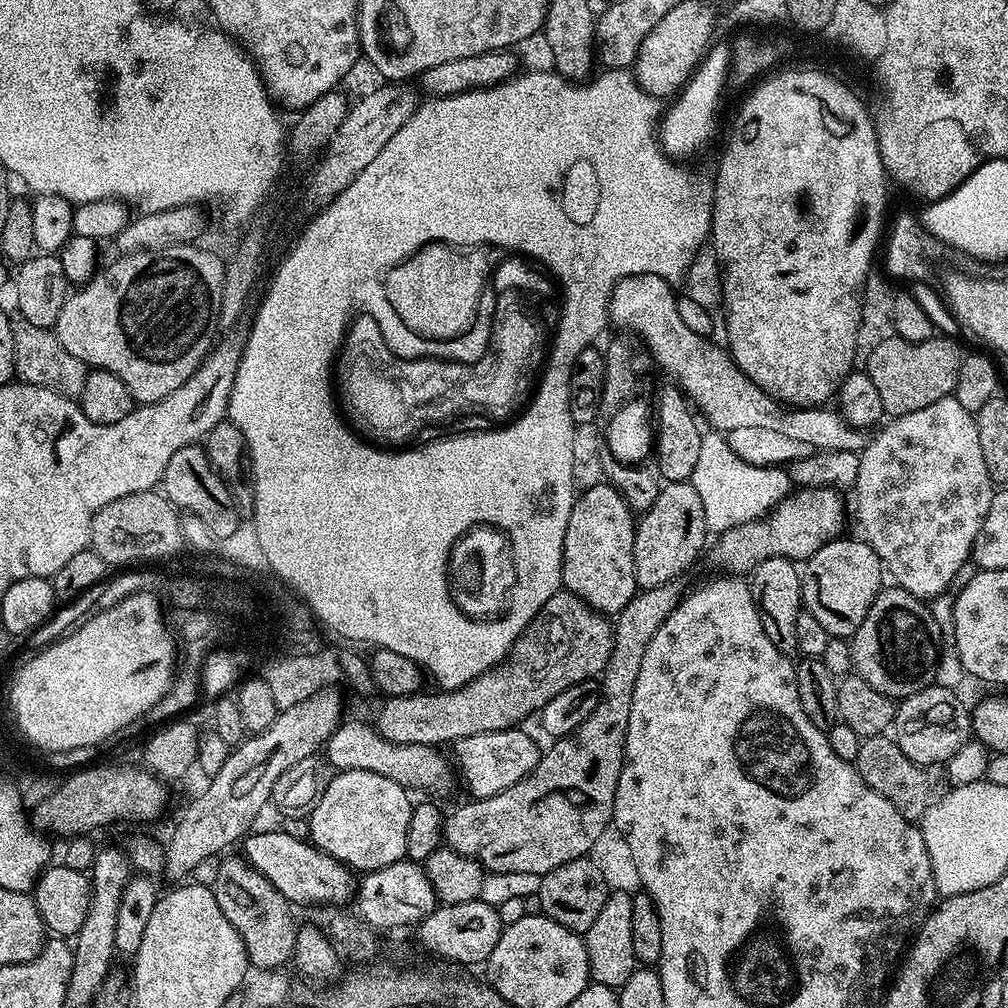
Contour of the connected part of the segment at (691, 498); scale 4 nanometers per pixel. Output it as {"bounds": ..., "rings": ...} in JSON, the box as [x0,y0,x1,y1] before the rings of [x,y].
{"bounds":[634,480,710,590],"rings":[[[673,480],[665,483],[660,489],[658,498],[654,498],[654,506],[639,517],[634,538],[634,574],[636,587],[643,590],[679,581],[680,575],[695,562],[704,548],[704,539],[710,533],[706,526],[706,510],[702,510],[702,498],[698,498],[698,490],[690,482]]]}

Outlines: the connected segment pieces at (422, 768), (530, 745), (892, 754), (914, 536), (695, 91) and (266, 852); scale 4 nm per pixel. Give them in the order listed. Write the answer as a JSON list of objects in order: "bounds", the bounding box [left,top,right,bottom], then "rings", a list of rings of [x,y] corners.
[{"bounds":[326,720,448,790],"rings":[[[352,720],[341,723],[334,730],[332,737],[326,745],[326,759],[336,772],[346,770],[370,770],[370,774],[382,774],[382,778],[390,778],[398,782],[403,788],[415,790],[415,788],[440,788],[448,780],[448,764],[439,756],[437,749],[430,744],[399,744],[390,742],[378,734],[378,730],[371,724],[363,724],[360,720]]]},{"bounds":[456,726,541,800],"rings":[[[517,726],[506,730],[494,730],[486,734],[474,734],[464,740],[457,740],[456,764],[464,775],[464,784],[468,787],[468,796],[477,800],[485,800],[510,786],[514,782],[522,782],[534,766],[540,761],[541,745],[536,745],[530,737],[524,733],[523,727]]]},{"bounds":[854,735,934,822],"rings":[[[891,735],[863,737],[854,767],[856,773],[866,782],[866,786],[882,794],[882,798],[886,798],[886,802],[890,802],[890,806],[894,806],[898,814],[910,821],[919,822],[934,799],[932,784],[927,776],[929,773],[912,762]]]},{"bounds":[854,395,994,602],"rings":[[[950,395],[938,398],[938,402],[922,410],[889,419],[880,430],[858,453],[860,461],[854,495],[856,516],[864,531],[861,533],[878,554],[887,575],[891,579],[893,576],[899,587],[920,600],[932,602],[955,582],[964,563],[969,563],[972,547],[982,530],[982,522],[986,522],[994,495],[994,483],[983,458],[976,417],[956,400],[955,395]]]},{"bounds":[658,41,732,160],"rings":[[[715,41],[708,49],[707,55],[701,60],[691,79],[687,81],[674,103],[663,113],[658,125],[658,139],[665,155],[675,160],[686,160],[702,144],[714,134],[716,114],[720,106],[720,98],[726,82],[731,75],[732,52],[731,45],[725,41]]]},{"bounds":[242,831,358,906],"rings":[[[253,831],[242,841],[242,856],[258,873],[264,875],[292,906],[298,904],[344,904],[353,899],[358,880],[353,869],[338,858],[326,854],[307,839],[299,840],[288,832]]]}]

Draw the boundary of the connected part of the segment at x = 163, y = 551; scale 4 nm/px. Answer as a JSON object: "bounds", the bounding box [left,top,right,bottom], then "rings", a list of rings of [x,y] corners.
{"bounds":[90,491,185,566],"rings":[[[159,491],[126,494],[126,498],[118,498],[94,514],[90,547],[110,566],[136,566],[141,563],[139,560],[164,560],[178,555],[180,548],[185,547],[180,519],[177,509]]]}

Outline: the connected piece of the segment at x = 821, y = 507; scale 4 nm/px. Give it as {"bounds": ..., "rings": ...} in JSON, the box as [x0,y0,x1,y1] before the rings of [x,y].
{"bounds":[716,488,844,574],"rings":[[[800,488],[777,504],[767,516],[719,533],[716,560],[728,574],[751,573],[766,558],[784,556],[793,562],[809,560],[823,544],[841,535],[844,500],[835,488]]]}

